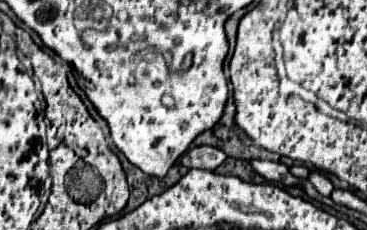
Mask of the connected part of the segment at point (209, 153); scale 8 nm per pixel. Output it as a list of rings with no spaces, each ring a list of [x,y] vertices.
[[[195,146],[187,150],[181,158],[181,164],[187,168],[201,168],[201,170],[215,170],[219,164],[225,162],[225,152],[215,146]]]

